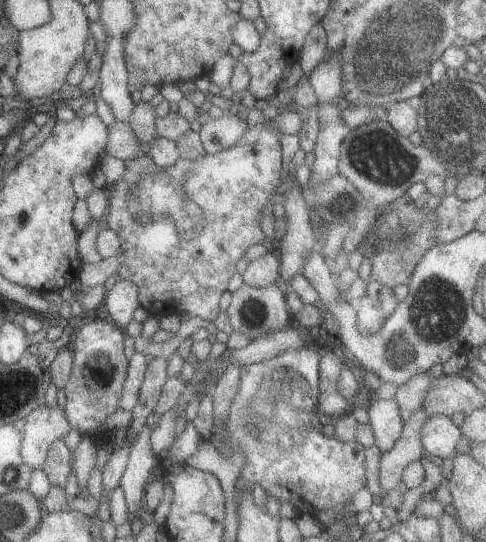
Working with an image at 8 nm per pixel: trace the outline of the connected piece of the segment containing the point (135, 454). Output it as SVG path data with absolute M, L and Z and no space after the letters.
M145 424L129 445L125 468L118 483L123 489L124 502L127 503L131 518L135 517L135 511L140 508L139 501L155 461L150 447L150 432Z

